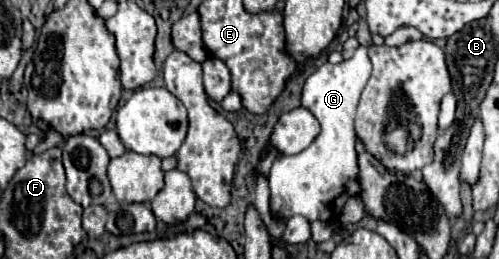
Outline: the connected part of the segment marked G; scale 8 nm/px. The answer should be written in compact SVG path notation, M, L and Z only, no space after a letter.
M359 47L351 59L345 59L337 65L323 63L307 77L301 91L301 107L309 109L317 117L321 133L301 153L279 155L269 169L271 211L279 219L285 221L293 215L303 215L309 221L335 221L339 219L345 201L361 193L353 119L359 95L367 85L369 75L371 61L367 57L367 47Z

